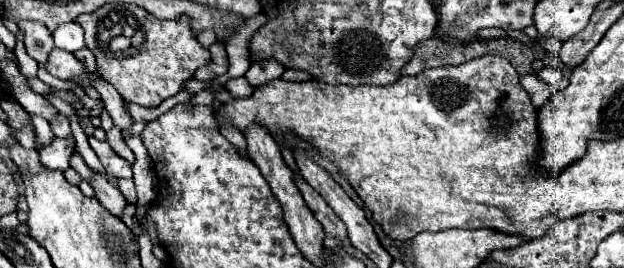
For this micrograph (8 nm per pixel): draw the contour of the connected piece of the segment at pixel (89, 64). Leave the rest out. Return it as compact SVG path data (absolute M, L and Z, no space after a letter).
M82 49L82 51L76 51L74 53L76 55L76 59L80 59L82 61L82 65L84 65L84 69L88 71L88 73L92 73L92 75L98 75L98 67L96 67L96 59L94 59L94 55L92 55L92 51L90 49Z

